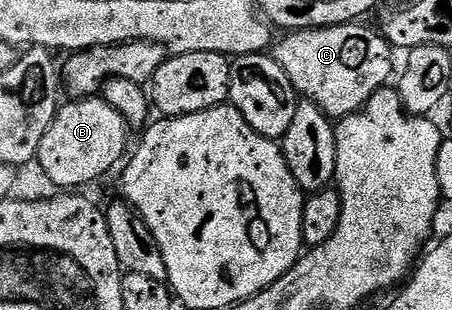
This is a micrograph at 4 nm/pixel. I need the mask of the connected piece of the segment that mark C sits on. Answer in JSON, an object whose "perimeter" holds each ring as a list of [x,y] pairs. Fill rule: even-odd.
{"perimeter":[[[360,22],[331,29],[294,31],[276,40],[273,60],[287,73],[302,100],[315,104],[330,120],[340,121],[367,105],[371,97],[390,82],[394,48],[384,34],[361,27]]]}

